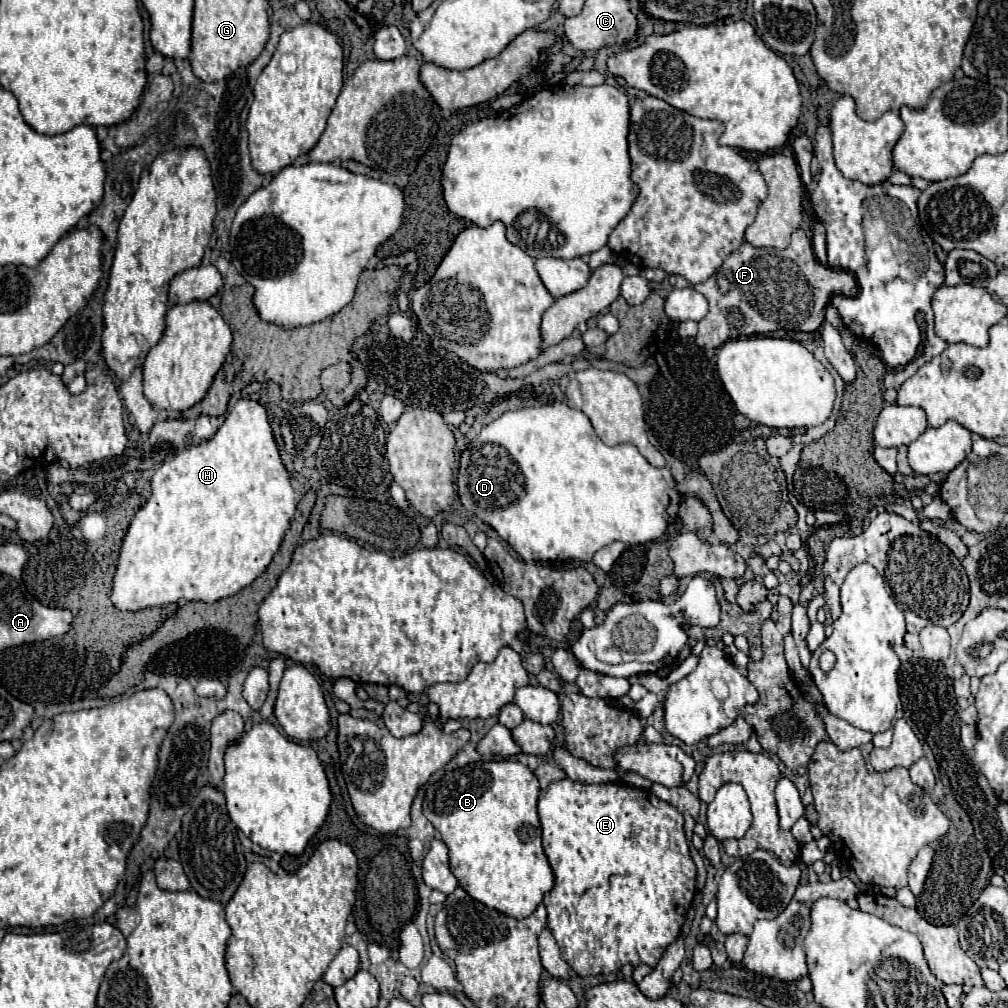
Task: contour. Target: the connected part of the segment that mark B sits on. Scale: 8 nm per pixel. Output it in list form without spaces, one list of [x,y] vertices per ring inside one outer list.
[[[477,761],[455,771],[447,771],[437,783],[429,785],[423,799],[423,813],[441,833],[449,849],[449,865],[459,885],[479,903],[509,917],[525,919],[553,889],[553,869],[541,847],[541,825],[537,817],[539,783],[537,777],[519,761]]]

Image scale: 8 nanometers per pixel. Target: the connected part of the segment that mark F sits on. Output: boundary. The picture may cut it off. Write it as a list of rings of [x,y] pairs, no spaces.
[[[797,229],[787,249],[757,249],[741,243],[723,265],[695,289],[709,301],[709,313],[699,323],[697,345],[717,349],[723,343],[749,335],[763,335],[777,329],[813,333],[821,327],[825,305],[835,293],[855,295],[857,285],[851,273],[823,267],[813,255],[811,239]]]

